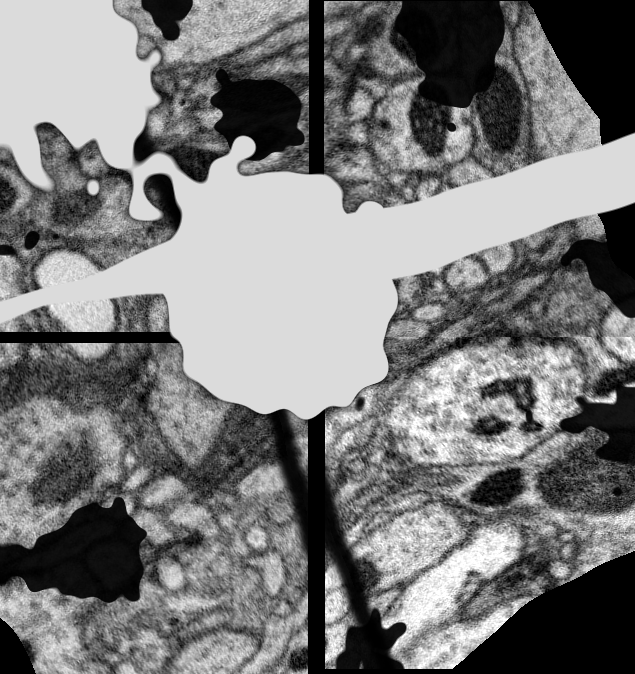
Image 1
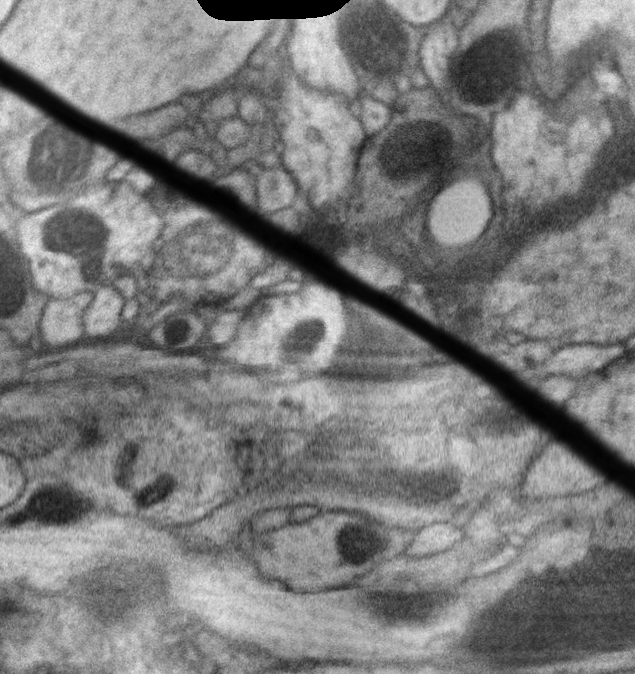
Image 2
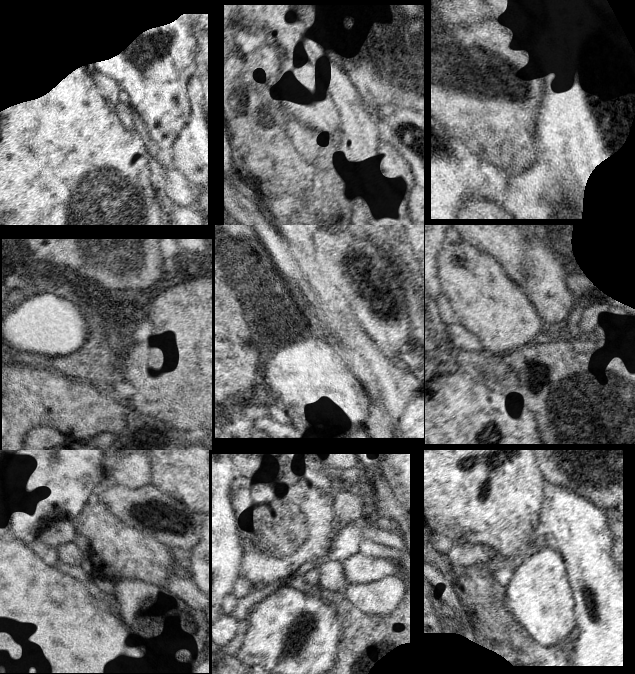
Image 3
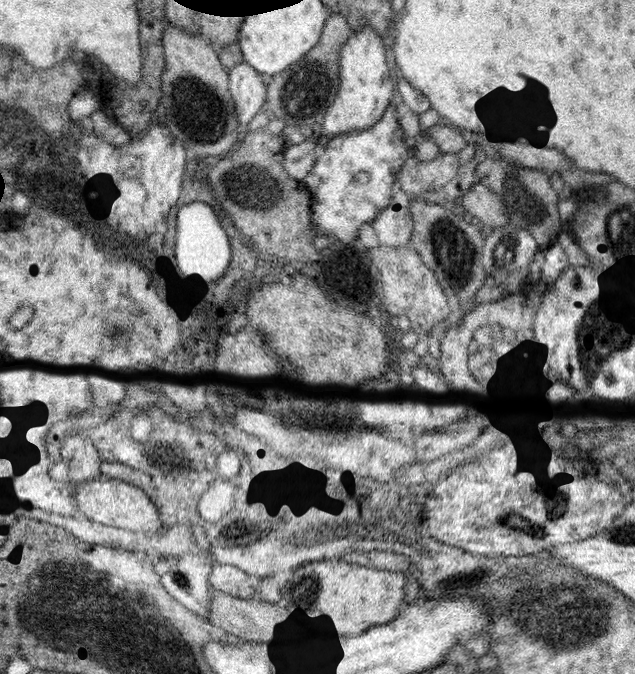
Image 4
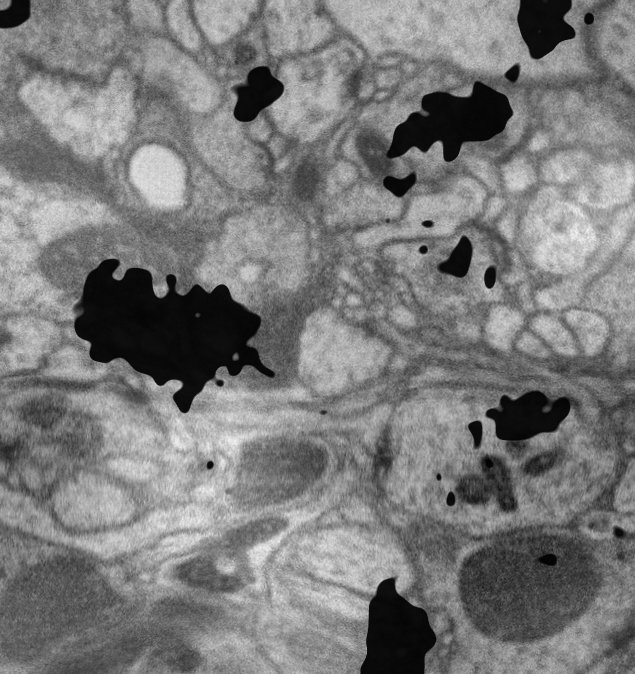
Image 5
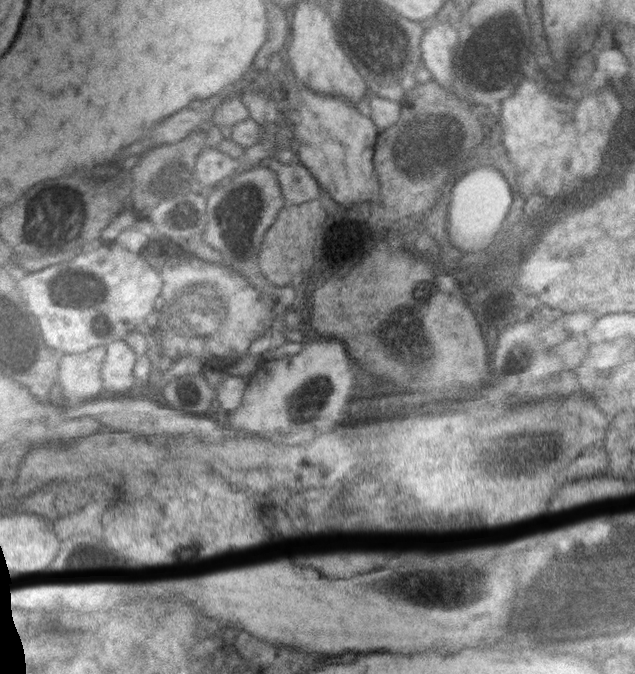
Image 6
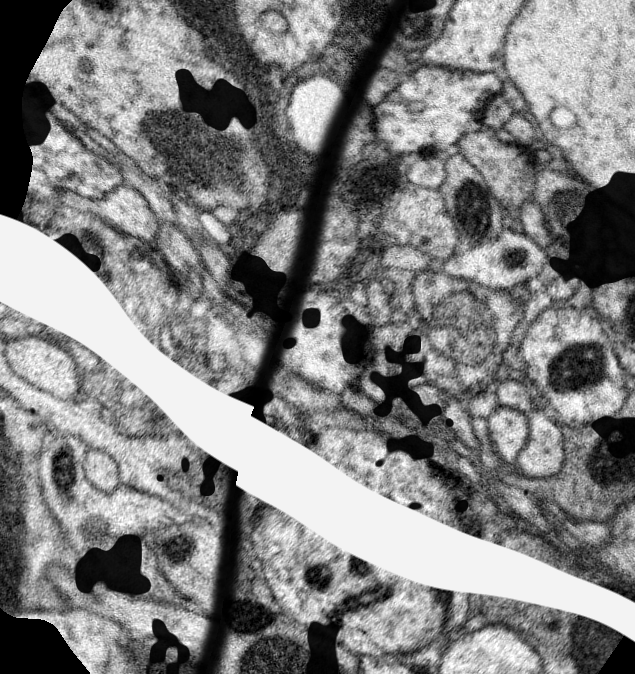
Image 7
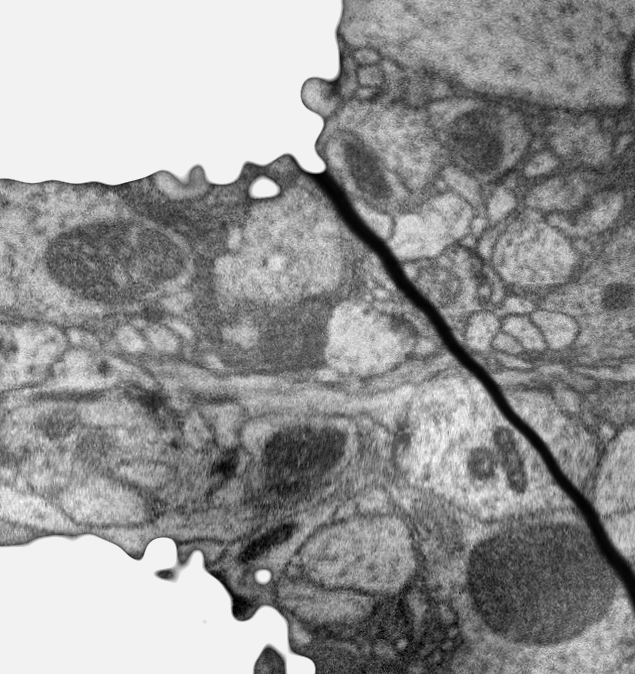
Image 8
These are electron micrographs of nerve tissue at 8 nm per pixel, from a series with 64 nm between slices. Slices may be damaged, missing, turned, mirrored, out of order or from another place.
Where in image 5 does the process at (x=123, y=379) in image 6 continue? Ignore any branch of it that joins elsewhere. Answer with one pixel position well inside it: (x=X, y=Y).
(x=555, y=332)

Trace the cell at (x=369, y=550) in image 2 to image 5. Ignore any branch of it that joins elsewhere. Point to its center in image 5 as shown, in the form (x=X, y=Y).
(x=372, y=561)

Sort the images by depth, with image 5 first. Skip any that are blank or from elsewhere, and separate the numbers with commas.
5, 8, 3, 7, 1, 4, 2, 6

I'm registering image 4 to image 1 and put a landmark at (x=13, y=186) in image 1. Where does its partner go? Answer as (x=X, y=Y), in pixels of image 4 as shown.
(x=230, y=133)

